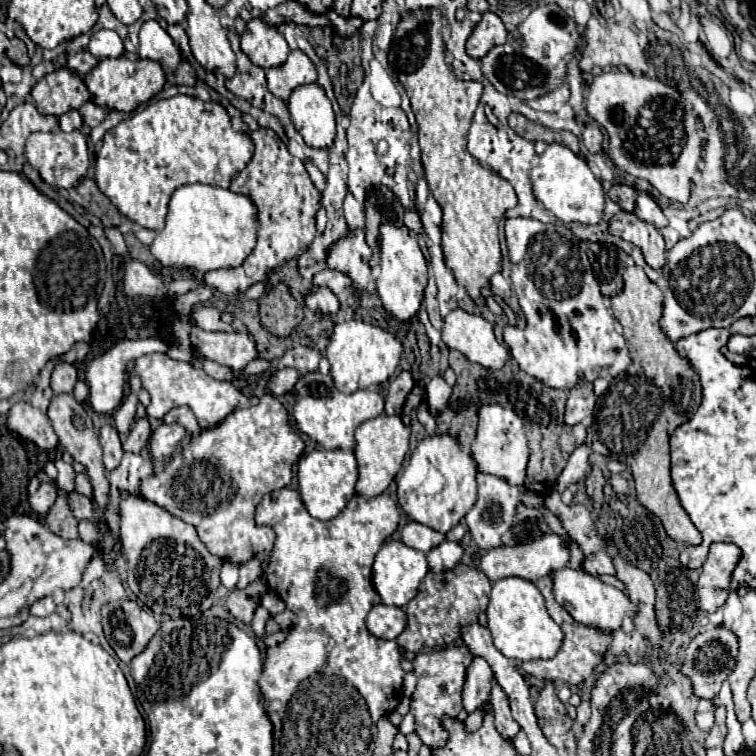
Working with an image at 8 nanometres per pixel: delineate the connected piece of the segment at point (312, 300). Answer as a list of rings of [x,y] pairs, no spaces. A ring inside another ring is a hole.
[[[318,287],[314,293],[306,293],[306,305],[312,311],[320,311],[320,313],[336,313],[340,309],[340,303],[336,299],[336,295],[328,289],[328,287]]]

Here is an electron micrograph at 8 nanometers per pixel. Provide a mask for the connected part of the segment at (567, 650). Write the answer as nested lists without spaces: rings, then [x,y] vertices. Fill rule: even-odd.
[[[544,577],[544,579],[536,581],[536,587],[540,589],[540,593],[542,593],[544,599],[546,599],[548,613],[552,615],[552,619],[554,619],[554,621],[562,627],[562,631],[564,631],[564,643],[562,643],[560,651],[558,651],[552,659],[526,661],[526,663],[522,663],[522,669],[524,669],[528,675],[534,675],[534,677],[544,679],[544,681],[556,681],[556,679],[560,679],[560,681],[566,681],[566,683],[570,683],[570,685],[580,685],[586,677],[592,675],[594,667],[602,661],[602,657],[604,657],[604,653],[606,653],[606,649],[608,649],[608,645],[610,645],[610,641],[612,641],[612,635],[602,633],[602,631],[596,631],[596,629],[592,629],[592,627],[584,627],[582,623],[576,623],[576,621],[572,619],[572,615],[570,615],[562,605],[556,603],[552,590],[552,577]]]

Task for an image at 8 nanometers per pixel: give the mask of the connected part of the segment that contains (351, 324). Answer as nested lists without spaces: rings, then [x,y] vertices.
[[[360,319],[336,323],[334,335],[330,337],[330,343],[326,349],[326,357],[332,365],[330,375],[336,387],[344,393],[370,389],[388,381],[396,373],[400,355],[402,355],[402,343],[394,333]]]

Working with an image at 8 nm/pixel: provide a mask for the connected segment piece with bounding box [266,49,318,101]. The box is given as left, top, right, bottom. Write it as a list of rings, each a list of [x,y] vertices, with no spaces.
[[[300,49],[290,51],[288,59],[282,65],[270,67],[266,71],[268,89],[284,101],[288,101],[288,95],[292,93],[292,87],[298,87],[300,83],[314,83],[316,77],[318,77],[318,73],[316,73],[314,63]]]

